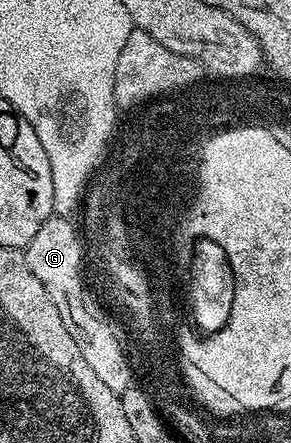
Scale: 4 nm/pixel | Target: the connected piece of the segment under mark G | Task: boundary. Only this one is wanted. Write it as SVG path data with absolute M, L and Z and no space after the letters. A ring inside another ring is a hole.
M50 215L47 221L43 221L39 233L35 233L35 237L31 237L29 244L24 247L25 260L31 273L35 273L39 281L43 281L49 296L57 302L67 329L79 345L79 353L83 353L87 365L91 365L95 377L99 377L99 381L103 381L107 389L120 393L134 382L135 372L126 344L124 347L117 336L117 327L113 324L112 317L97 304L96 297L85 284L87 247L83 242L82 232L79 227L77 231L73 222L72 218L63 215Z

